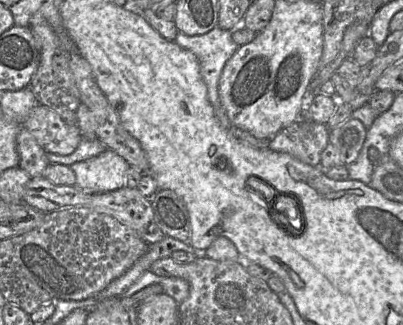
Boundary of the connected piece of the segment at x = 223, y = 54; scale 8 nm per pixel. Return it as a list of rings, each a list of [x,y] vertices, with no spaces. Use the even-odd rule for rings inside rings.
[[[218,26],[199,36],[188,36],[178,31],[174,41],[196,55],[202,78],[207,86],[208,99],[220,124],[230,132],[234,125],[220,101],[218,86],[226,63],[239,47],[232,39],[232,31]]]

